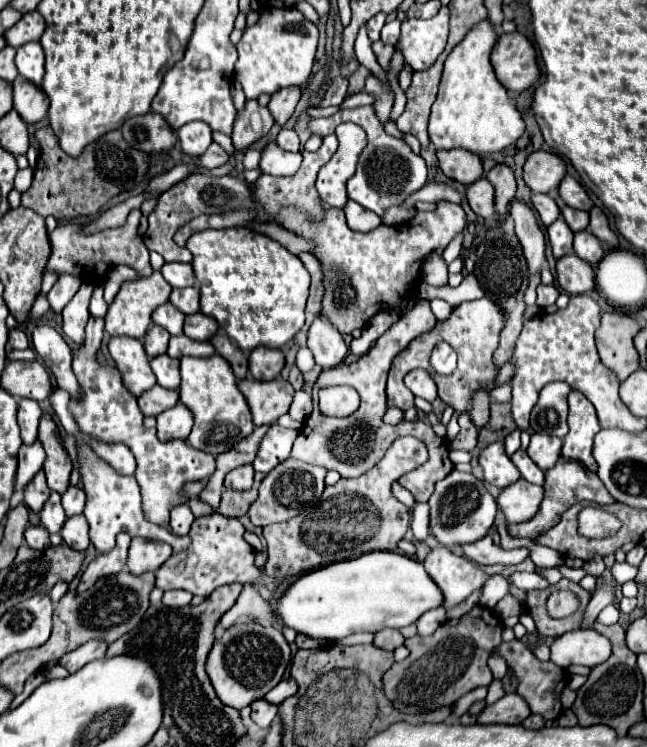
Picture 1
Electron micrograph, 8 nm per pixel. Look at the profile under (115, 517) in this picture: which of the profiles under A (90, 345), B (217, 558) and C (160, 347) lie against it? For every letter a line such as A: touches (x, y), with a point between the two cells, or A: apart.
A: touches (142, 507)
B: touches (185, 548)
C: apart

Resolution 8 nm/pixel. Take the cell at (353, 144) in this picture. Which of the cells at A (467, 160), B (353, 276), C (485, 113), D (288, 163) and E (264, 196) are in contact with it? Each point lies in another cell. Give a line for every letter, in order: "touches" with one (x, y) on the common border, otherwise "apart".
A: apart
B: touches (332, 207)
C: apart
D: apart
E: touches (320, 169)

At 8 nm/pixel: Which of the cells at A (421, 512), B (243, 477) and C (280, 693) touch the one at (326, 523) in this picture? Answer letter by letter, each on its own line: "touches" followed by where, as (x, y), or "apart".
A: touches (409, 521)
B: apart
C: apart

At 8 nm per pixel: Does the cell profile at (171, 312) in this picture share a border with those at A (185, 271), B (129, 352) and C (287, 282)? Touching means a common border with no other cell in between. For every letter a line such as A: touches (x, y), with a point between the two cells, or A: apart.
A: apart
B: apart
C: apart

